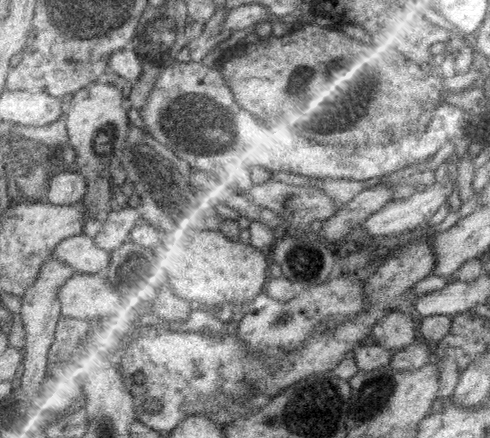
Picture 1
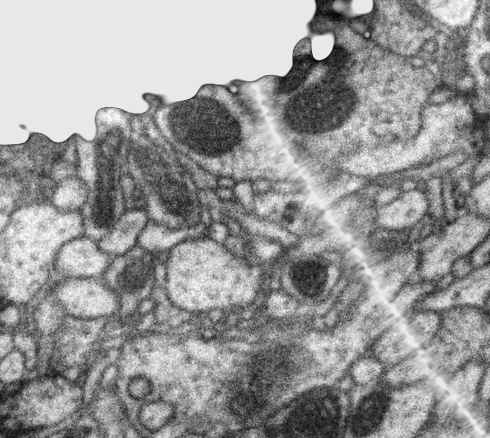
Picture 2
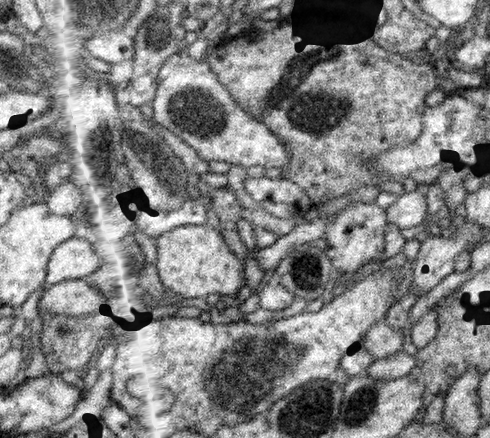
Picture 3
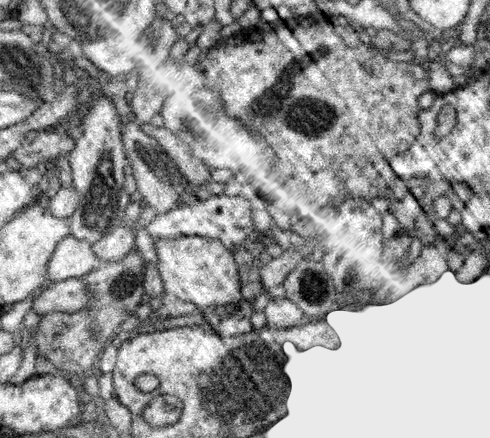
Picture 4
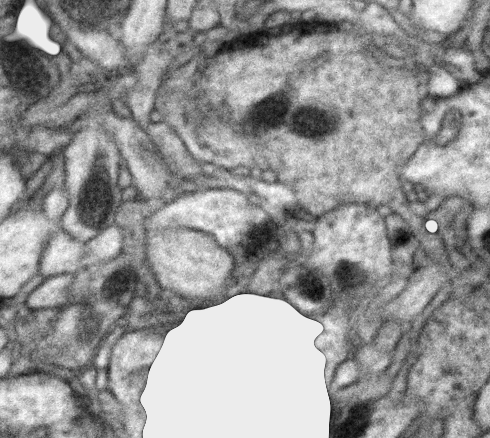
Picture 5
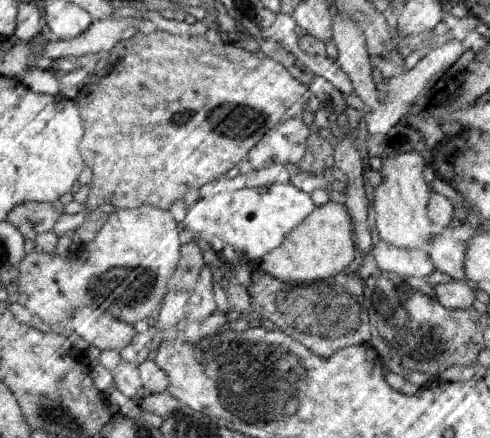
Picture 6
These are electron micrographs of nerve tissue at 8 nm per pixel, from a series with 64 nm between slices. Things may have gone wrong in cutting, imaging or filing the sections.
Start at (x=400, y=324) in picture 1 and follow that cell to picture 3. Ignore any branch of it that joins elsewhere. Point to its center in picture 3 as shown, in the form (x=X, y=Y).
(x=382, y=341)

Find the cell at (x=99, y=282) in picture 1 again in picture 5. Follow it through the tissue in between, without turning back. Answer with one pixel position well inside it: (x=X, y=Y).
(x=55, y=292)

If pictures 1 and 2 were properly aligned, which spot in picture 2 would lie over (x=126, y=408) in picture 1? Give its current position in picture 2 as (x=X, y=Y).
(x=126, y=418)

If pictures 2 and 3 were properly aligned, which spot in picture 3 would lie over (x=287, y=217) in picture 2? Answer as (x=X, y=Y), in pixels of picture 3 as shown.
(x=282, y=204)

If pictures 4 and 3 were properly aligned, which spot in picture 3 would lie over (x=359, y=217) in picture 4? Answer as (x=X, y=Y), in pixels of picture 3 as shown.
(x=363, y=215)

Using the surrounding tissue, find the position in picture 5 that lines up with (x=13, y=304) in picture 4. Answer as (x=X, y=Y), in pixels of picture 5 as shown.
(x=8, y=299)

